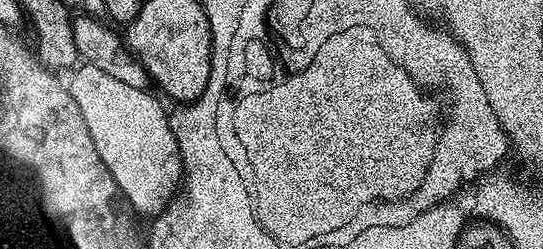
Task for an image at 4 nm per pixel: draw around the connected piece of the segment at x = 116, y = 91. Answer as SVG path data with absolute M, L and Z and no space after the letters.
M92 64L76 67L70 76L69 91L73 102L77 102L85 118L85 126L93 138L93 146L97 146L97 154L101 162L105 162L122 199L127 199L146 218L158 216L175 199L183 182L183 159L179 153L177 138L171 129L168 109L163 109L164 101L158 95L150 96L147 88L125 86L125 82L104 74Z

